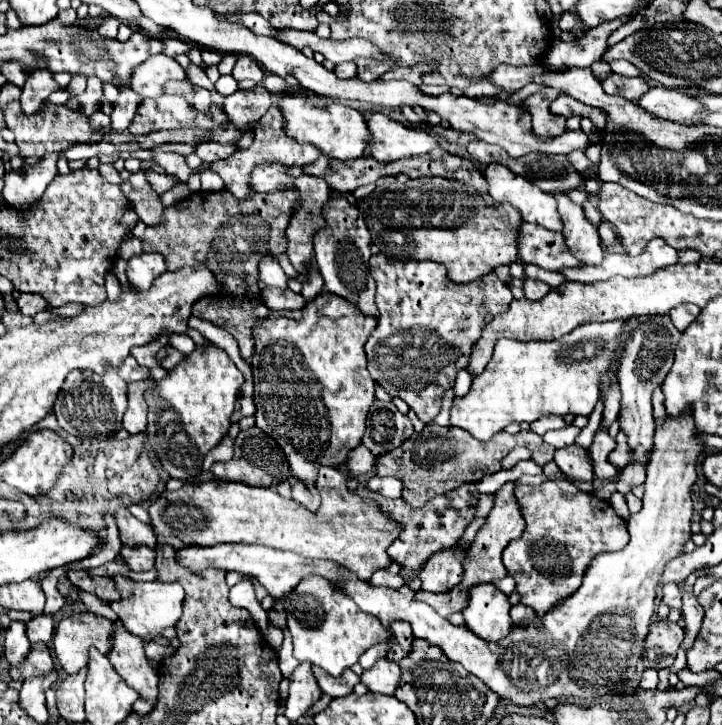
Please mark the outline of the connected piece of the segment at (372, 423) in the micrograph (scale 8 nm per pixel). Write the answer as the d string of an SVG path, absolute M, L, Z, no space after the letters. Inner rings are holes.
M376 403L366 419L362 443L374 453L386 453L400 447L414 433L410 419L396 409L394 403Z

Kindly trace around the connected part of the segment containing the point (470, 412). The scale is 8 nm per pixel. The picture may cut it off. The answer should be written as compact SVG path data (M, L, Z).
M616 319L608 323L588 323L556 341L516 341L498 339L494 355L482 375L472 381L466 397L456 397L450 411L450 425L462 427L480 441L490 441L494 433L502 431L510 423L532 423L542 415L590 415L596 407L604 383L608 381L612 367L620 363L618 341L628 339L630 321Z

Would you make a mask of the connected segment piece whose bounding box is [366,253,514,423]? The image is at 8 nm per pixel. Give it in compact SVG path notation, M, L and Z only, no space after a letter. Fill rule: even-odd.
M376 253L370 257L368 265L376 281L376 307L380 311L378 327L372 331L366 343L368 371L372 379L382 385L392 397L398 395L400 399L404 399L422 423L432 423L440 413L442 395L454 387L458 371L462 371L468 363L472 343L480 339L484 317L488 313L492 317L506 313L508 305L514 301L514 295L510 287L496 277L494 271L484 275L480 281L456 285L448 281L444 267L430 261L402 261L392 259L384 253Z

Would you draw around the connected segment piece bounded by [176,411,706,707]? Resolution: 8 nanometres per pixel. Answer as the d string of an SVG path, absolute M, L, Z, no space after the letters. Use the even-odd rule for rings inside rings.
M684 411L680 419L664 417L662 421L656 421L656 451L646 467L642 509L628 519L630 543L622 551L596 555L574 595L562 599L560 607L552 607L546 615L534 619L526 627L512 627L510 635L496 643L472 635L468 627L452 625L448 619L436 615L436 611L432 611L426 603L414 601L412 595L404 595L414 593L408 585L390 589L374 587L352 575L342 577L342 571L326 559L306 559L260 545L218 543L212 547L180 547L176 549L176 561L180 567L196 575L204 569L254 575L274 599L286 595L304 577L320 575L334 583L334 591L348 595L362 611L376 615L390 633L394 621L410 623L414 637L428 639L442 647L448 659L460 663L466 671L484 681L500 699L512 705L530 707L556 697L600 701L624 691L624 687L628 687L626 683L636 675L636 665L642 661L648 625L656 611L656 589L664 573L664 565L680 555L686 541L692 537L690 519L694 509L690 491L696 483L698 457L706 453L706 447L694 439L694 433L696 427L690 411ZM602 620L608 620L607 625Z

